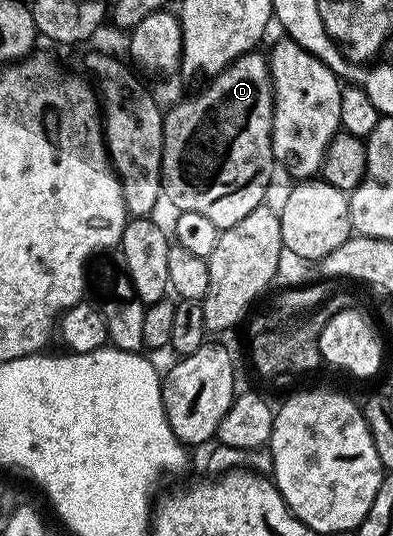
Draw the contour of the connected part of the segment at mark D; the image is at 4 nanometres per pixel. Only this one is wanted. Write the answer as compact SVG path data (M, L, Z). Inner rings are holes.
M253 49L222 69L197 95L181 101L177 107L167 108L164 116L164 148L160 185L165 200L176 206L177 212L202 213L218 228L238 225L246 213L254 213L265 202L264 194L272 183L272 74L267 54Z

